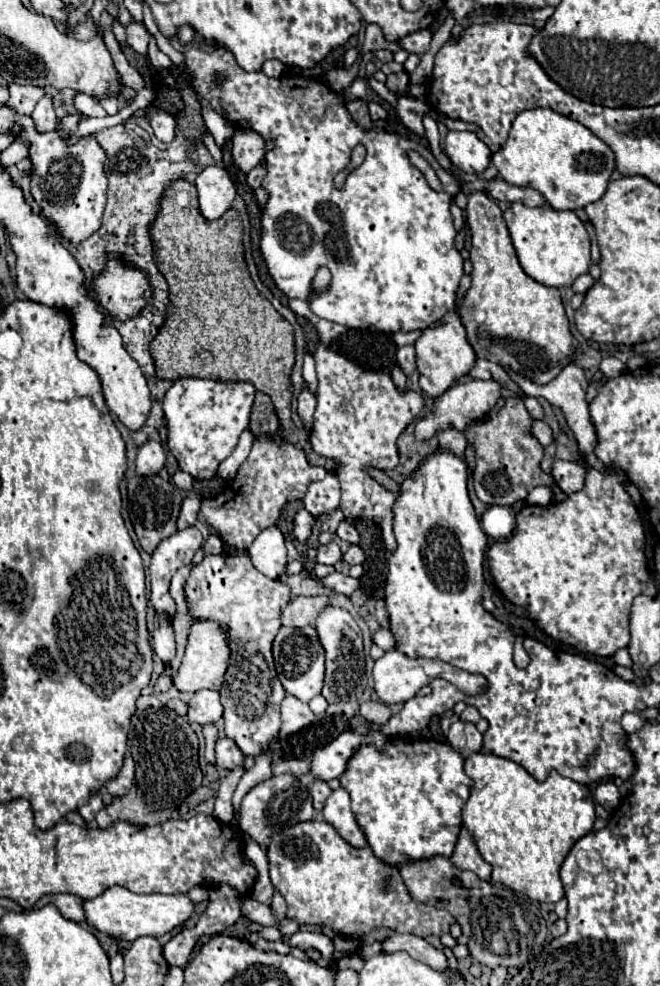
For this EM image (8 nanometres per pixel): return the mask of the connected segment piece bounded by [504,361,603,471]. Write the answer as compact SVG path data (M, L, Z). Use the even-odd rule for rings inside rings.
M571 361L567 367L563 367L563 371L561 371L551 383L539 387L539 385L533 383L530 379L513 372L507 367L504 367L504 370L519 385L524 393L531 395L531 397L545 397L551 405L555 405L555 407L559 407L559 409L563 411L563 415L565 415L565 419L567 419L567 425L571 427L571 431L573 431L573 435L575 435L575 439L577 439L577 445L579 445L581 455L585 457L585 461L587 461L591 467L603 471L603 463L593 455L593 443L597 443L597 439L595 439L595 435L593 435L593 425L589 423L589 405L587 405L587 401L585 401L585 393L587 393L587 387L589 387L589 381L585 379L585 371L583 371L575 361Z

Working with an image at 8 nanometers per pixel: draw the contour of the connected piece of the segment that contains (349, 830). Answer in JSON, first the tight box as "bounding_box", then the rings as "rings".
{"bounding_box":[323,789,367,847],"rings":[[[337,789],[333,791],[327,801],[325,801],[325,807],[323,807],[323,819],[327,823],[331,823],[337,833],[347,841],[351,843],[353,847],[365,847],[367,845],[367,839],[363,835],[363,831],[359,829],[357,821],[355,821],[355,815],[351,811],[351,803],[349,803],[349,793],[345,789]]]}

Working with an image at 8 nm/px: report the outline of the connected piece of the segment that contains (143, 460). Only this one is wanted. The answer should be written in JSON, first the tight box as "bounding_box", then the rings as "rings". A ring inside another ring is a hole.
{"bounding_box":[135,441,165,475],"rings":[[[147,441],[139,447],[137,451],[137,459],[135,459],[135,465],[137,465],[137,473],[139,475],[157,475],[159,469],[163,467],[165,463],[165,453],[163,453],[163,447],[159,441]]]}

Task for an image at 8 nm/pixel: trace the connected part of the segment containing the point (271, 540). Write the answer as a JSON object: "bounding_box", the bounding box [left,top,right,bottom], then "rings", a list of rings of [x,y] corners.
{"bounding_box":[249,525,287,579],"rings":[[[275,525],[263,529],[249,547],[249,557],[257,567],[257,571],[261,571],[263,575],[271,579],[281,577],[287,565],[287,549],[285,549],[283,533]]]}

